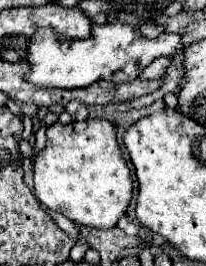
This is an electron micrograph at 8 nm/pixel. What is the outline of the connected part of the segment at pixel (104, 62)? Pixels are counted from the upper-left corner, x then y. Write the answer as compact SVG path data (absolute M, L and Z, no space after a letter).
M109 22L103 26L93 26L91 38L87 40L59 40L53 28L39 28L27 44L27 64L29 72L25 80L41 88L85 88L99 78L113 80L115 84L135 80L145 66L149 66L159 56L173 56L179 48L179 34L165 32L163 36L149 40L137 30L123 22Z

